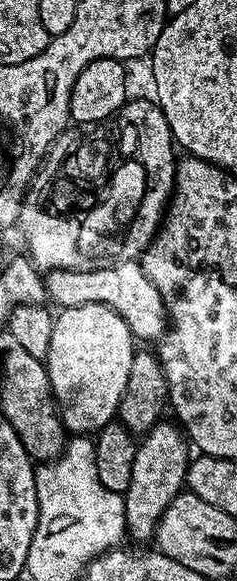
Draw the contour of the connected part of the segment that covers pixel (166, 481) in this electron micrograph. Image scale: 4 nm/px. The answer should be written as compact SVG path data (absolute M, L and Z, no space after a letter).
M176 422L156 423L138 442L135 465L131 465L131 485L124 491L125 531L133 541L152 540L159 521L176 495L185 487L185 474L189 468L191 447Z

